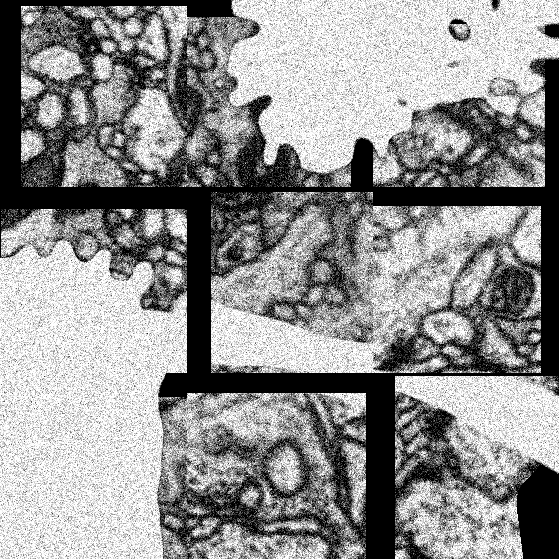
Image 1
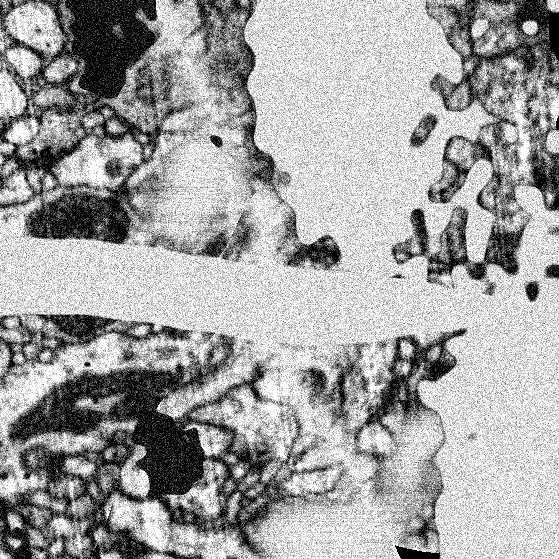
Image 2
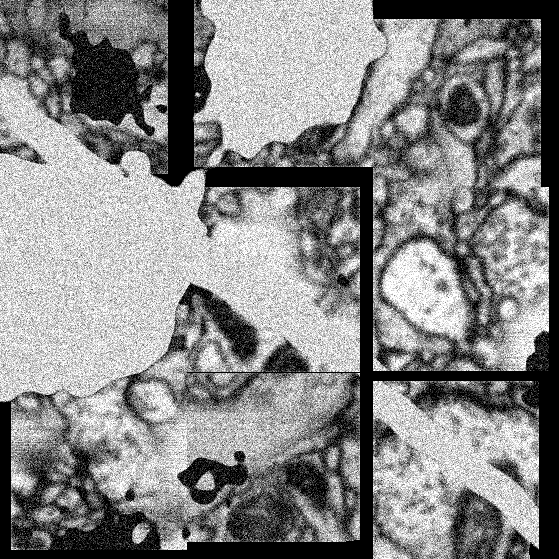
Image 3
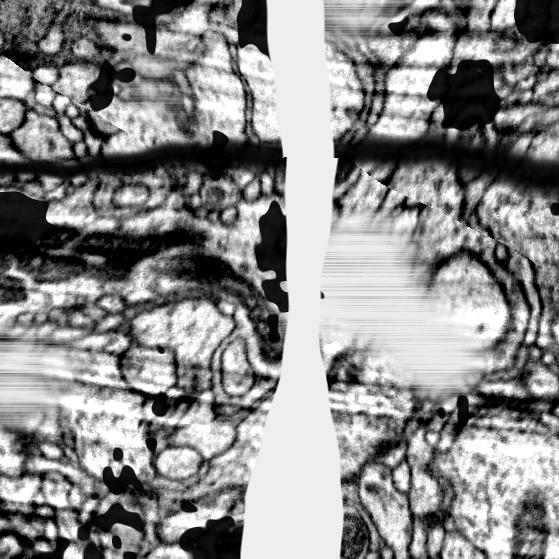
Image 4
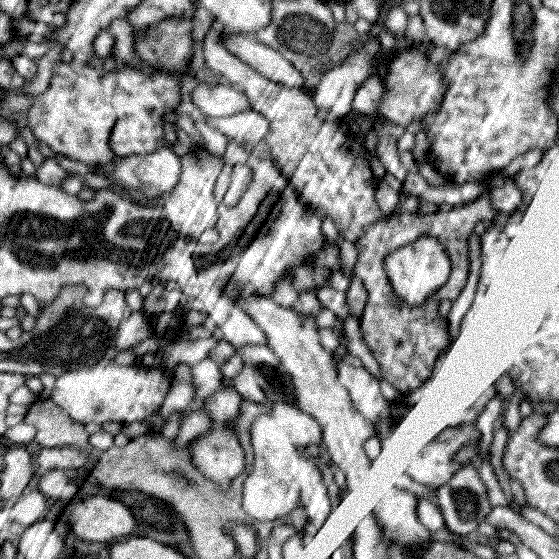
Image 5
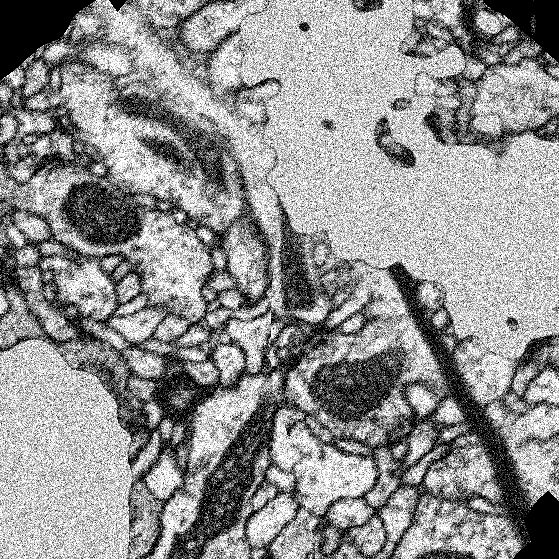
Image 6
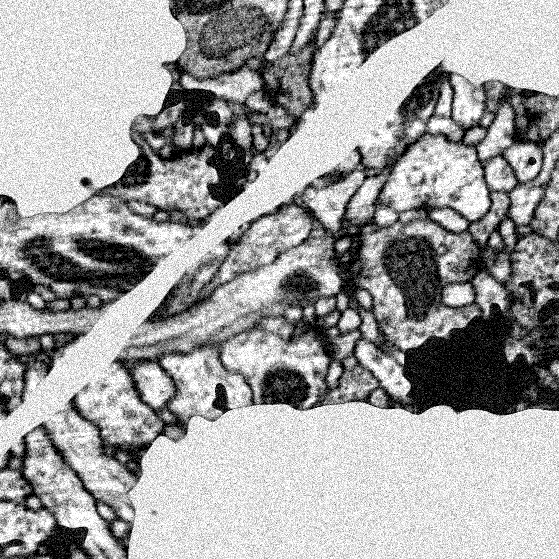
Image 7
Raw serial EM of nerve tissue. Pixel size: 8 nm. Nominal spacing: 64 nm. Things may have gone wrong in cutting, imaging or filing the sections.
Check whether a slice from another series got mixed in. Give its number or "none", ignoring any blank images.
none

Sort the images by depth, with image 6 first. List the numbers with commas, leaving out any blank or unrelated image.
6, 7, 2, 1, 5, 4, 3

